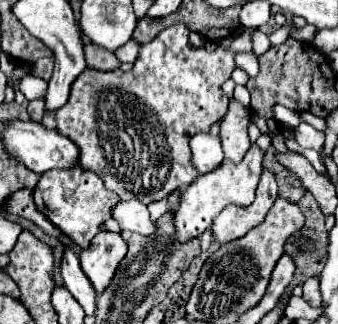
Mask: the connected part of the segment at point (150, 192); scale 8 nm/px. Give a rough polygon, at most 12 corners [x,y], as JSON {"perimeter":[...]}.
{"perimeter":[[175,23],[131,71],[85,69],[57,131],[117,195],[199,177],[189,139],[227,111],[235,53]]}

